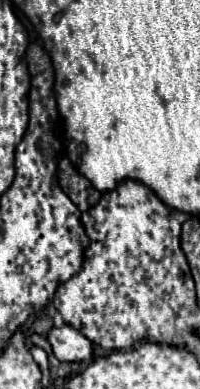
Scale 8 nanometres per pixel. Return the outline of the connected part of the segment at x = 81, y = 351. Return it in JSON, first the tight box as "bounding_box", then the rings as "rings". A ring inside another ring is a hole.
{"bounding_box":[47,325,93,361],"rings":[[[63,325],[63,327],[53,327],[47,333],[47,341],[53,347],[53,353],[59,361],[87,361],[91,359],[93,353],[93,343],[77,333],[77,329],[73,329],[71,325]]]}

